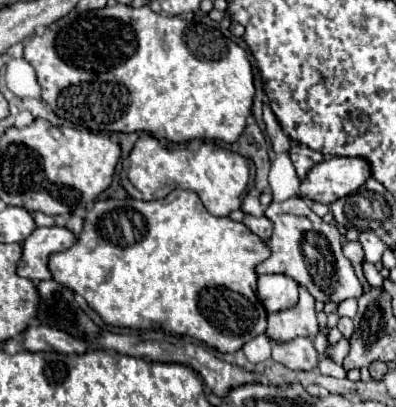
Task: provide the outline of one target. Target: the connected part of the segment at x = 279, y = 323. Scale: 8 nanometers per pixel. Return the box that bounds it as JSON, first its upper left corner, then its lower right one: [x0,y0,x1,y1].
[266,287,318,343]

